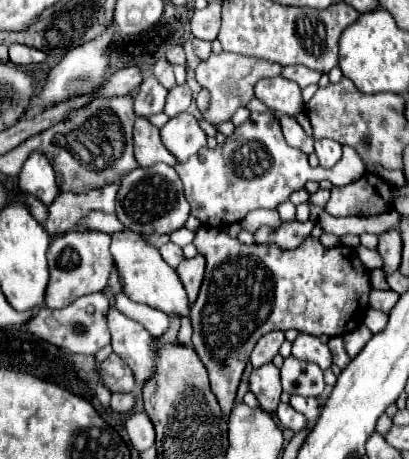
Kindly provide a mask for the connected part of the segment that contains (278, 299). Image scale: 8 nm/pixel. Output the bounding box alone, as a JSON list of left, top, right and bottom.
[193,226,369,412]

